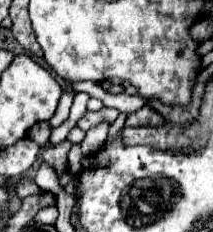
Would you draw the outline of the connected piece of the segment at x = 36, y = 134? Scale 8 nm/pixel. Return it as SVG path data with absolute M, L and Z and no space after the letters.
M41 121L39 125L33 125L33 129L29 129L29 139L33 139L33 141L39 143L39 145L43 145L43 143L47 143L49 133L51 133L49 123L43 123L43 121Z

